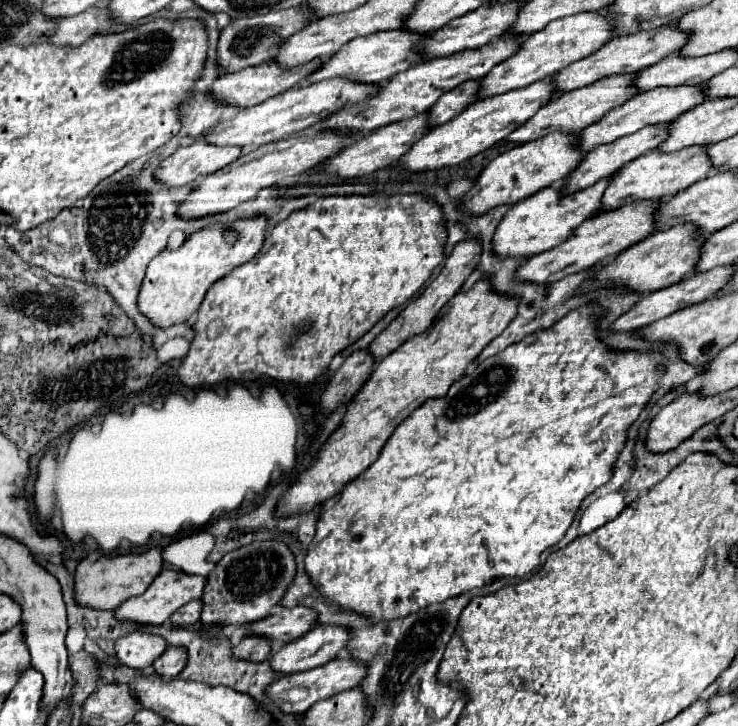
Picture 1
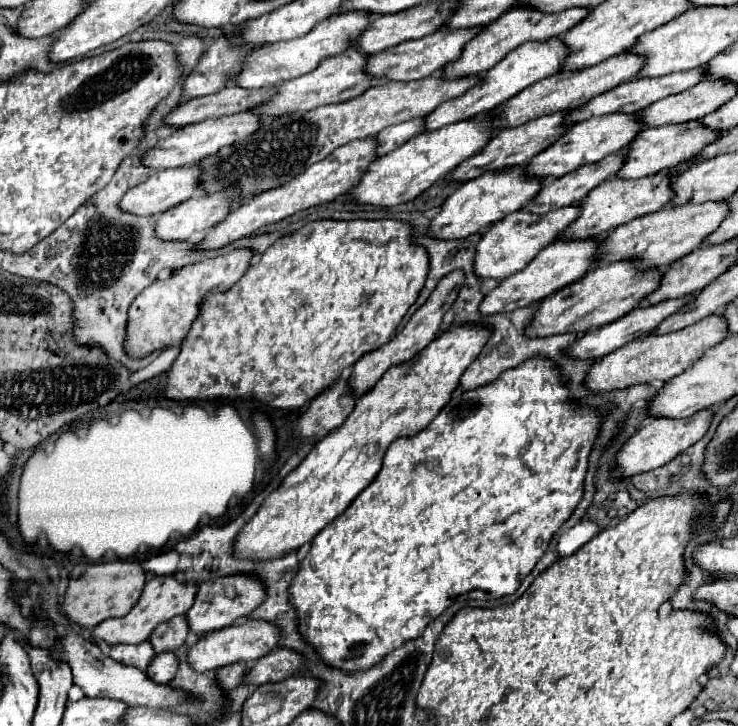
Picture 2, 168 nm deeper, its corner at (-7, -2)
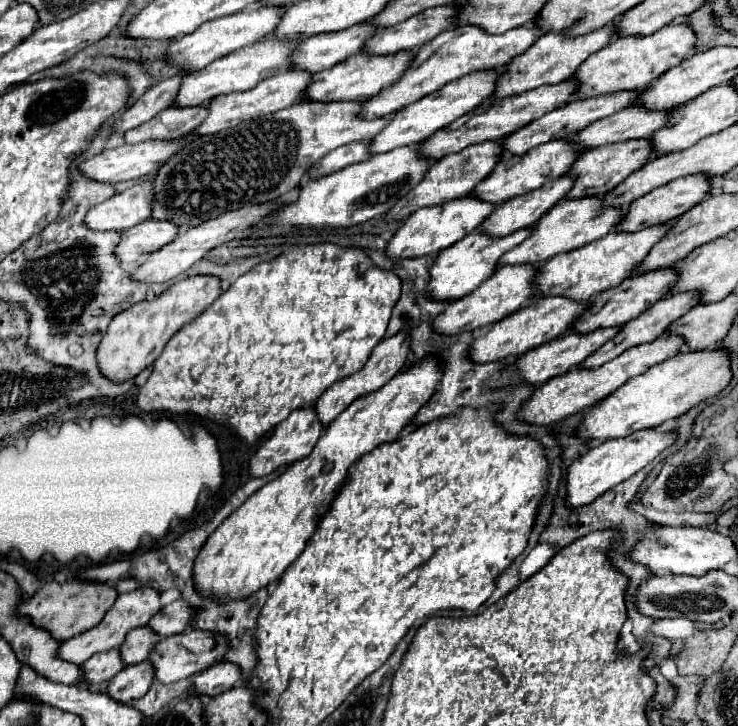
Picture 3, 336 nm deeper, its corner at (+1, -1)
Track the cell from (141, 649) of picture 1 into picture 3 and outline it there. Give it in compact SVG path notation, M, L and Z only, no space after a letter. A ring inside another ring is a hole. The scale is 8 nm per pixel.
M107 650L107 652L95 654L93 658L89 658L89 662L83 664L85 678L93 684L95 682L97 684L109 682L123 668L125 668L125 662L121 662L121 652L119 650Z

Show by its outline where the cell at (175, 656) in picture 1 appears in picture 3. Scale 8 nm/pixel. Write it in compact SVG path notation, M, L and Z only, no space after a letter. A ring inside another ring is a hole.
M149 660L125 666L113 680L109 680L107 694L119 702L131 702L133 698L141 698L153 680L153 664Z

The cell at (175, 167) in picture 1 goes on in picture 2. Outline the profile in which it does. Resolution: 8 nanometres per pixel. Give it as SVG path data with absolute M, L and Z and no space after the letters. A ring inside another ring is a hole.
M197 167L155 171L145 183L139 183L127 191L119 203L119 209L123 213L147 217L163 213L193 195L201 195L197 191Z

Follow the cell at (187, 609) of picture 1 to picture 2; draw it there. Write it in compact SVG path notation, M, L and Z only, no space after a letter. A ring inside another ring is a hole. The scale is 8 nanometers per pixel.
M173 617L171 621L165 621L157 625L157 629L149 635L149 643L153 645L155 653L165 651L177 651L189 633L189 627L185 627L185 617Z

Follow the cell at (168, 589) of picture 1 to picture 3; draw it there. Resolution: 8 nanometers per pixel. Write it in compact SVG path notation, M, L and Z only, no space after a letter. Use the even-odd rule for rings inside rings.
M141 586L141 588L133 590L133 592L119 594L113 608L105 614L105 618L97 626L93 626L93 630L87 630L85 634L79 634L77 638L71 638L71 640L61 644L59 656L63 660L67 660L67 662L83 664L97 652L119 648L121 642L125 642L127 632L137 628L137 626L147 626L149 620L153 618L153 614L157 614L157 610L161 610L161 592L157 588L153 588L153 586Z

